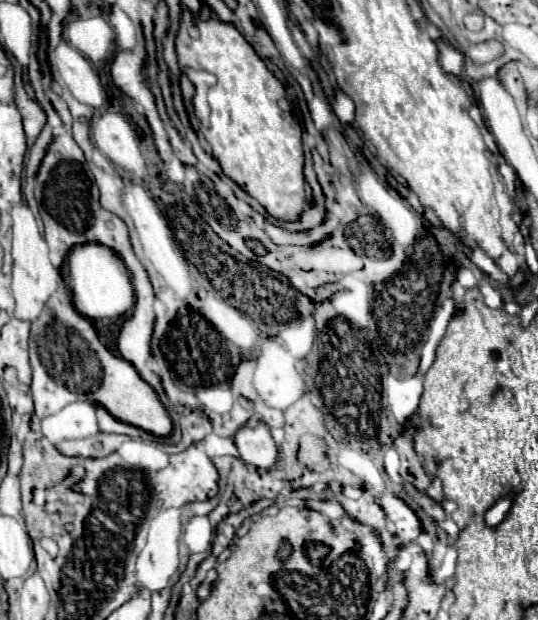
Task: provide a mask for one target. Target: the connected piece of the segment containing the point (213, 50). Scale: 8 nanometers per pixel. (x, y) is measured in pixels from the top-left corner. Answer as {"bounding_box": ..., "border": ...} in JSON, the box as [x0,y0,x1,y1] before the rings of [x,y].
{"bounding_box":[176,18,306,220],"border":[[[218,18],[202,22],[198,40],[188,40],[188,32],[182,26],[176,38],[176,52],[180,66],[206,70],[216,76],[216,84],[210,88],[208,96],[212,114],[204,138],[222,172],[256,198],[276,220],[300,220],[306,204],[302,130],[296,120],[286,118],[278,106],[278,100],[284,96],[284,86],[242,34],[232,24]]]}

